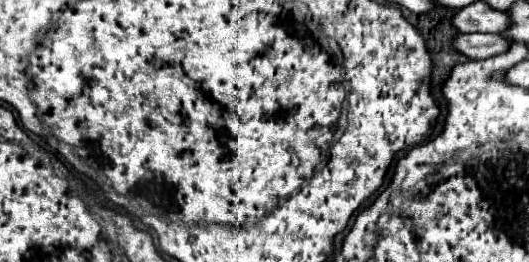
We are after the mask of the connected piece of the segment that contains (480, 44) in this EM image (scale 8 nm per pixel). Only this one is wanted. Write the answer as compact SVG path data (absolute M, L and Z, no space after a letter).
M468 33L468 35L458 35L454 39L454 49L468 59L486 59L492 55L498 55L506 51L510 45L508 39L500 35L486 35L486 33Z

